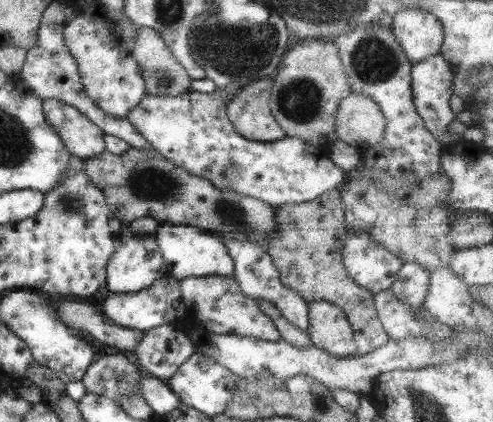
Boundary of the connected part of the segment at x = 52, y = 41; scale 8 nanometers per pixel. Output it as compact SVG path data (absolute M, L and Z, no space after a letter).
M46 24L39 27L38 39L34 47L27 50L27 56L20 74L23 87L32 91L41 100L56 99L71 105L81 111L88 119L97 125L104 134L115 135L127 141L132 148L139 150L154 150L151 145L135 130L127 118L108 115L83 92L82 78L78 74L78 66L74 56L68 51L64 41L62 24Z

